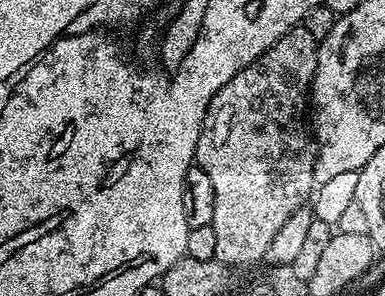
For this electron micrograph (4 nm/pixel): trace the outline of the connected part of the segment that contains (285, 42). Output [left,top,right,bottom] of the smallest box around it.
[195,24,318,267]

